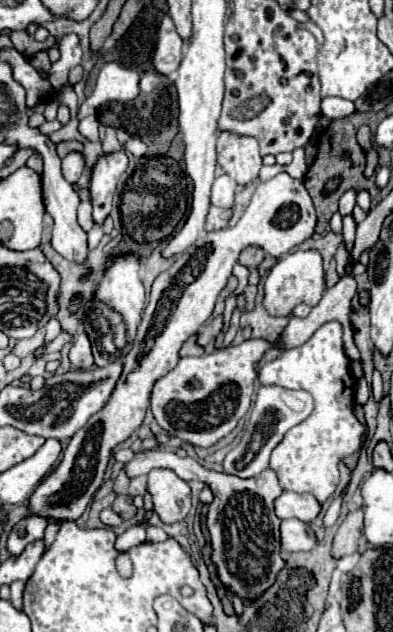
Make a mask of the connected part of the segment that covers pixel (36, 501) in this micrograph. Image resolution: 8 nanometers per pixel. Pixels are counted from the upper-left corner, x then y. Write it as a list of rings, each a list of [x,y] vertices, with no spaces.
[[[278,173],[270,181],[256,187],[250,205],[234,227],[206,233],[194,245],[190,245],[170,269],[158,275],[152,285],[142,323],[138,327],[136,341],[124,359],[122,377],[118,379],[112,399],[104,409],[94,413],[80,431],[74,433],[64,451],[60,467],[50,477],[46,477],[30,495],[28,513],[38,513],[42,517],[54,519],[44,535],[46,549],[52,545],[58,533],[60,525],[56,521],[78,519],[84,513],[86,505],[92,501],[92,495],[102,485],[112,447],[128,439],[128,435],[142,425],[144,415],[150,407],[150,393],[154,383],[170,369],[174,369],[174,365],[180,361],[178,351],[182,349],[184,341],[210,319],[214,303],[220,291],[226,287],[226,281],[232,275],[232,267],[238,261],[240,251],[248,245],[258,245],[272,257],[282,257],[284,253],[292,251],[314,235],[316,221],[316,211],[304,183],[300,179],[292,179],[288,173]]]

